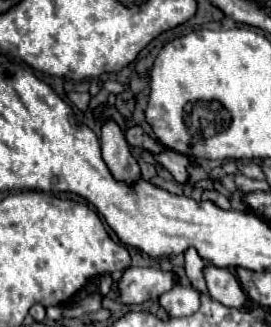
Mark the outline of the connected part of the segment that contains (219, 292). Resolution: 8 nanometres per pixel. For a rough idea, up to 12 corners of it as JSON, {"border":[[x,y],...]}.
{"border":[[206,265],[208,291],[226,307],[244,309],[246,295],[230,269]]}

